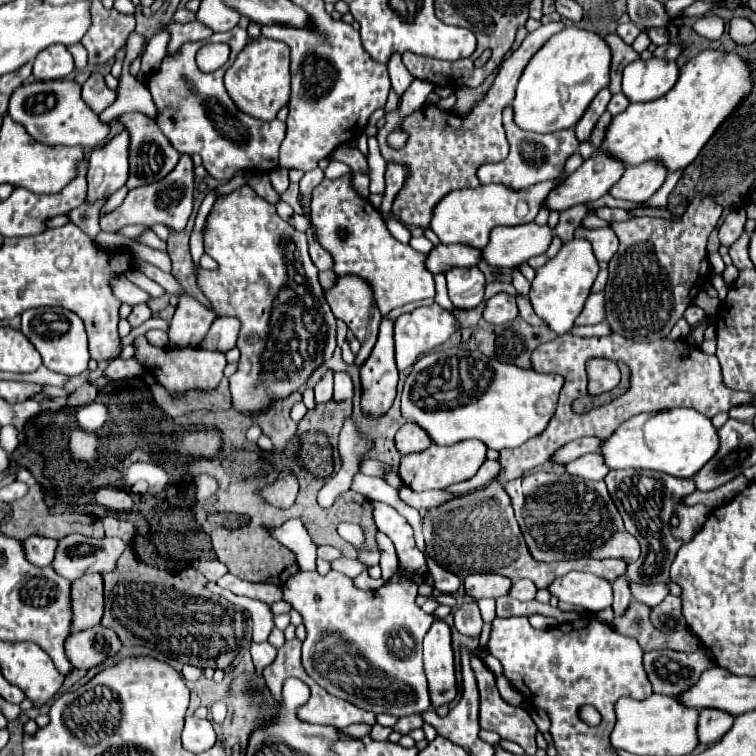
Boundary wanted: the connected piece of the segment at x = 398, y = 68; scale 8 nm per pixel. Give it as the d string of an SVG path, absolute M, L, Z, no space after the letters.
M393 55L393 59L389 59L387 67L389 67L389 77L391 77L391 87L401 97L409 89L409 85L413 83L415 77L407 71L407 67L403 65L399 55Z

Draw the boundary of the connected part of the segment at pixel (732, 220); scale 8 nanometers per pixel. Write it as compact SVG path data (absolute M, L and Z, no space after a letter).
M743 207L733 209L733 211L725 217L723 225L719 227L719 239L721 239L721 245L725 245L725 247L733 245L733 243L737 241L737 237L739 237L739 235L743 233L743 229L745 229L745 221L747 221L745 209L743 209Z

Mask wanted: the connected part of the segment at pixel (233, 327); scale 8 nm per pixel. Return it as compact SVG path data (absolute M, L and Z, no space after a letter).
M219 317L213 327L209 329L207 337L199 343L199 347L205 347L209 351L223 351L227 353L229 349L235 347L237 335L239 335L241 323L235 317Z

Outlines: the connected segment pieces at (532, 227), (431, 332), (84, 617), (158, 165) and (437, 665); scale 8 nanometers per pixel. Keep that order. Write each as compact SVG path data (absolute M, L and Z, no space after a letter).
M527 223L521 227L495 227L483 259L497 269L513 269L535 255L543 255L553 241L549 225Z
M437 303L429 307L417 307L413 313L405 313L395 321L395 359L399 371L411 367L419 355L443 345L455 331L457 331L457 319L453 311L447 311L439 307Z
M83 575L73 581L73 631L85 631L101 623L103 617L103 577Z
M129 113L129 115L121 115L121 123L131 133L131 147L129 147L131 171L129 171L129 179L127 179L127 187L129 189L161 181L165 175L169 175L175 169L175 165L177 165L181 155L165 139L165 135L161 133L161 129L157 127L155 121L151 121L149 117L145 117L141 113Z
M435 619L423 641L425 647L425 673L429 681L431 705L449 705L457 697L455 659L451 647L451 629L445 621Z

